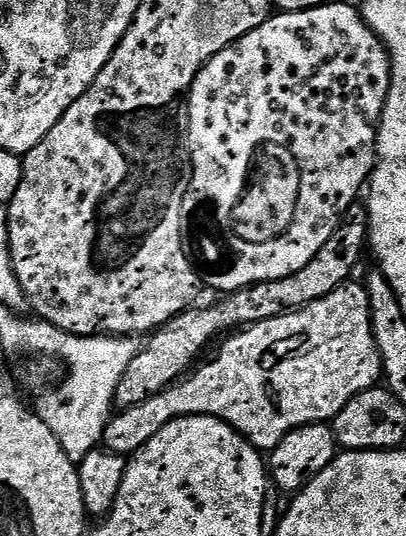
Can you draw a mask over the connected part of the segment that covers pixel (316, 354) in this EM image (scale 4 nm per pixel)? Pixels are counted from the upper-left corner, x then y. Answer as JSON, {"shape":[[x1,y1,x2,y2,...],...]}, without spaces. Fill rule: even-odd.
{"shape":[[357,280,346,282,335,292,292,314,256,322,255,325,226,337,222,342,225,343,222,344,221,351,210,362,202,361,196,369,166,390,151,396,151,400,143,400,143,404,126,410,118,409,110,417,105,429,104,449,132,456,145,447,151,436,155,436,155,432,159,432,175,419,192,414,206,414,223,420,233,430,238,430,258,450,272,452,283,440,283,436,287,436,295,428,316,422,332,423,334,416,355,395,374,389,383,378,381,353,377,350,373,320,369,314,369,297,364,285]]}

